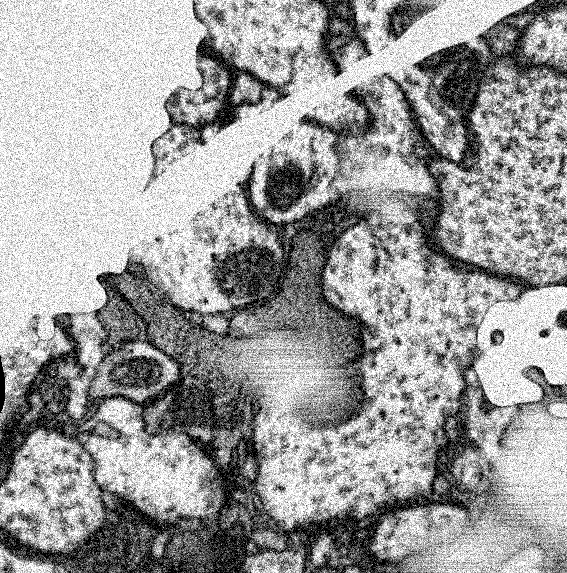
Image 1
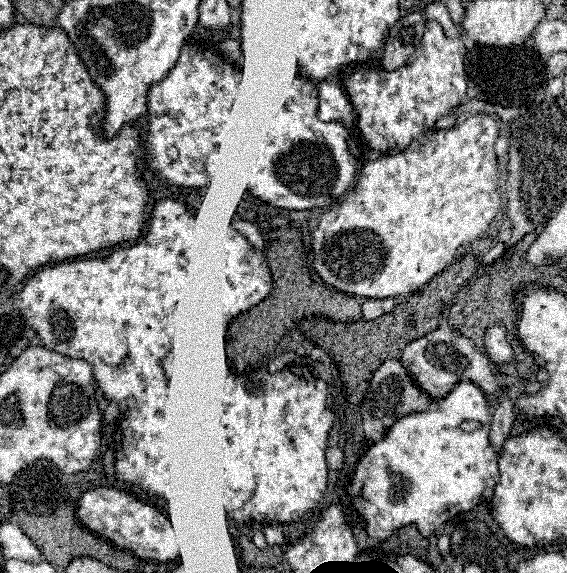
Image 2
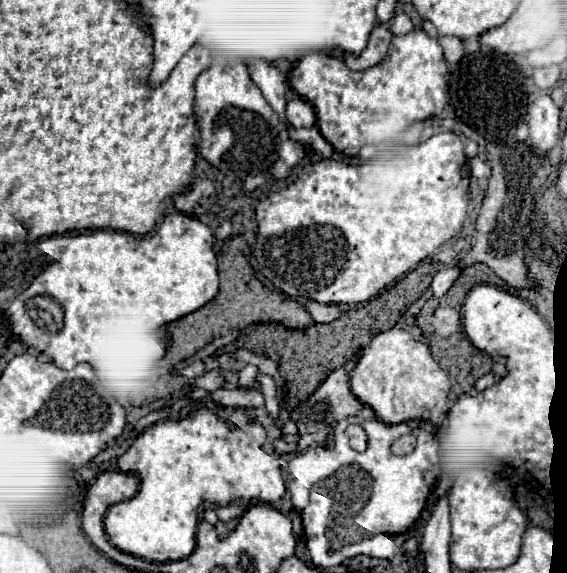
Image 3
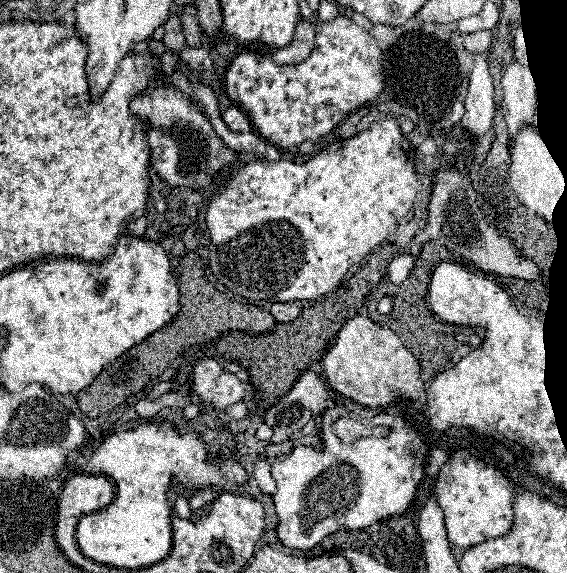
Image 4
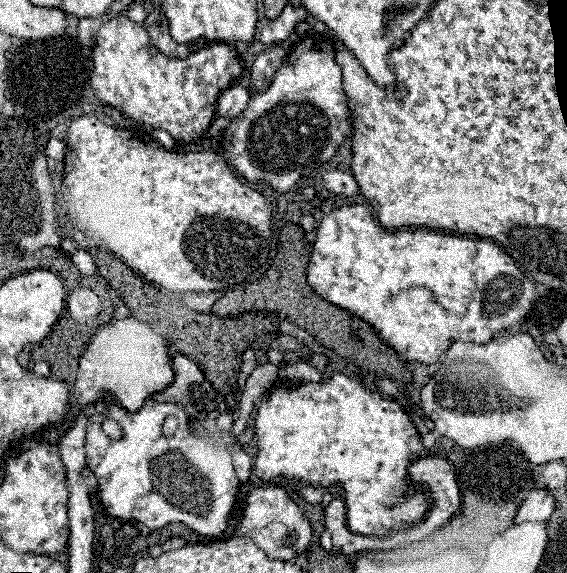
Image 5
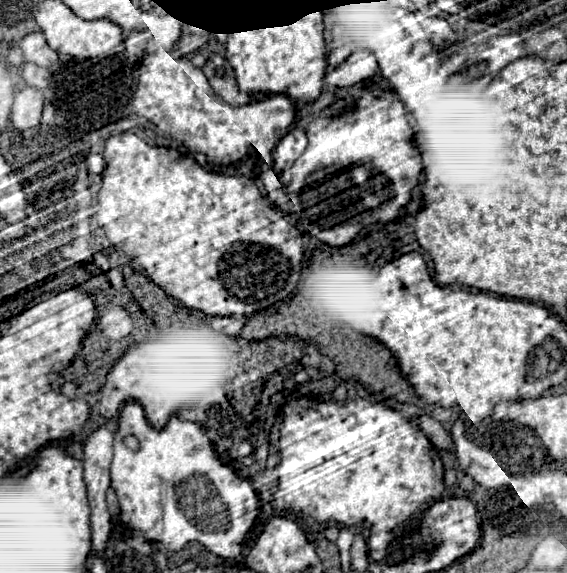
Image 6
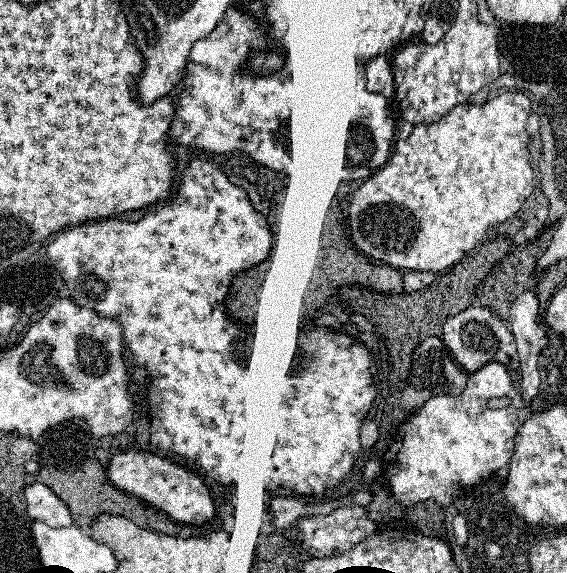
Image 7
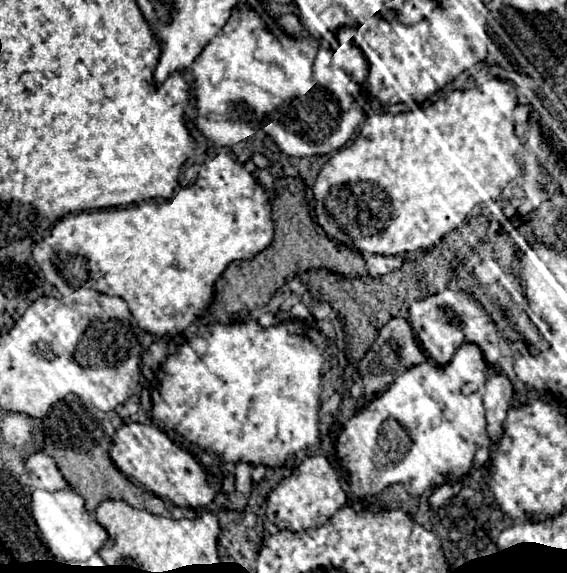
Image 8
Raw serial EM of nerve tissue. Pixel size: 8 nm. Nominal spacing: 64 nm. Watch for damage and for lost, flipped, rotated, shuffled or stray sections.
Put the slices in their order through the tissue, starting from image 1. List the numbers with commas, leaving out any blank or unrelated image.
1, 7, 2, 8, 6, 5, 3, 4

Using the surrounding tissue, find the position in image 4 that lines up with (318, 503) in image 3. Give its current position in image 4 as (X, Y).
(288, 484)

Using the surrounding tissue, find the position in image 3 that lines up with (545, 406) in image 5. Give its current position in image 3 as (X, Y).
(0, 422)

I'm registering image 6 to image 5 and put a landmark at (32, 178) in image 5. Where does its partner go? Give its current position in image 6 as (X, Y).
(70, 195)

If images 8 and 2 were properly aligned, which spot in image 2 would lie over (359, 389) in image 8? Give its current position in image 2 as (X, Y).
(358, 435)

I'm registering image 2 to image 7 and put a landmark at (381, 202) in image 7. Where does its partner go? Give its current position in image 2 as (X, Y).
(350, 229)

